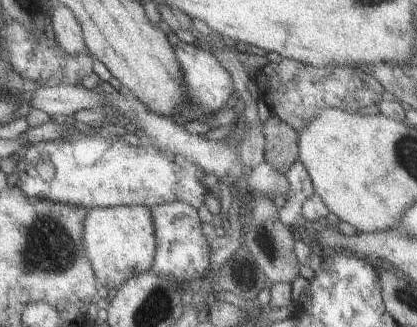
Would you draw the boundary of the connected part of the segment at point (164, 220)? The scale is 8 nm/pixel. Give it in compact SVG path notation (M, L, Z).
M171 201L151 207L150 215L156 235L156 251L151 270L156 275L179 281L182 287L192 279L206 278L210 269L210 242L202 233L199 211L183 201Z

